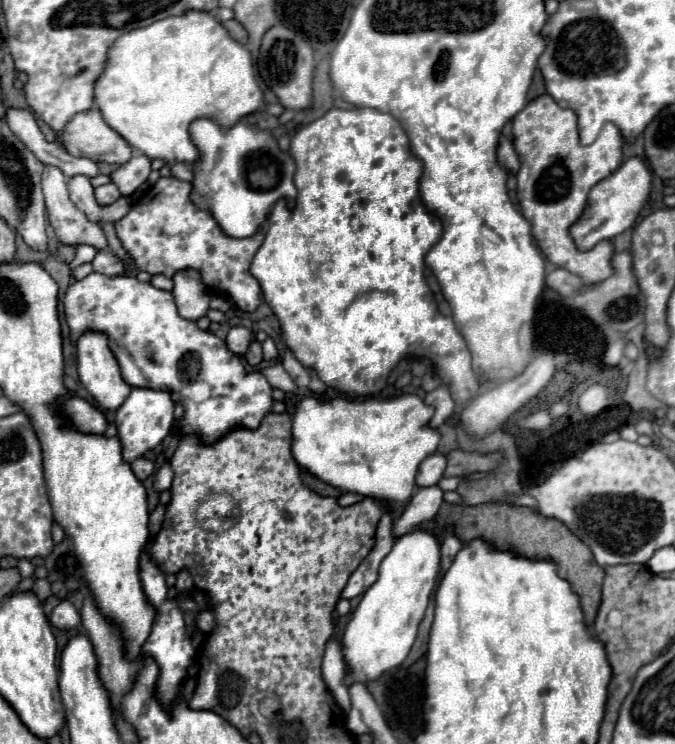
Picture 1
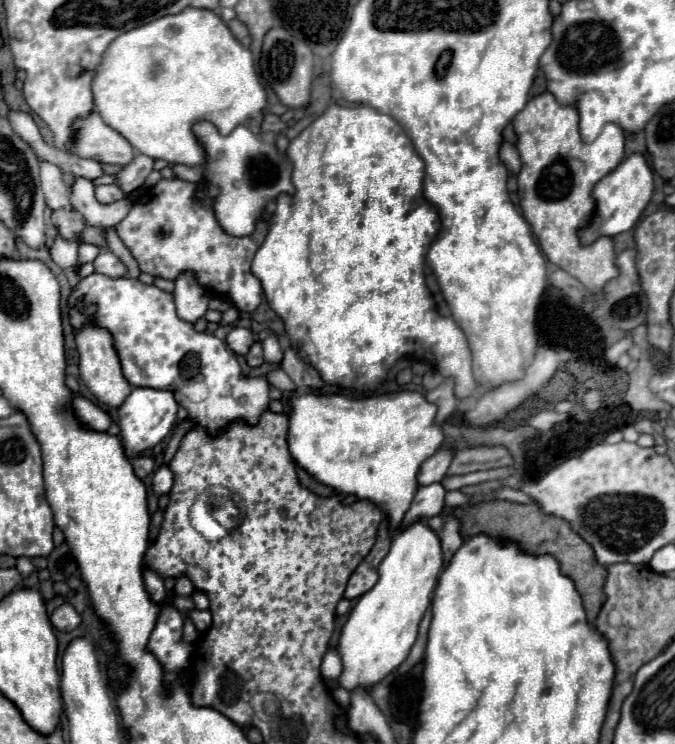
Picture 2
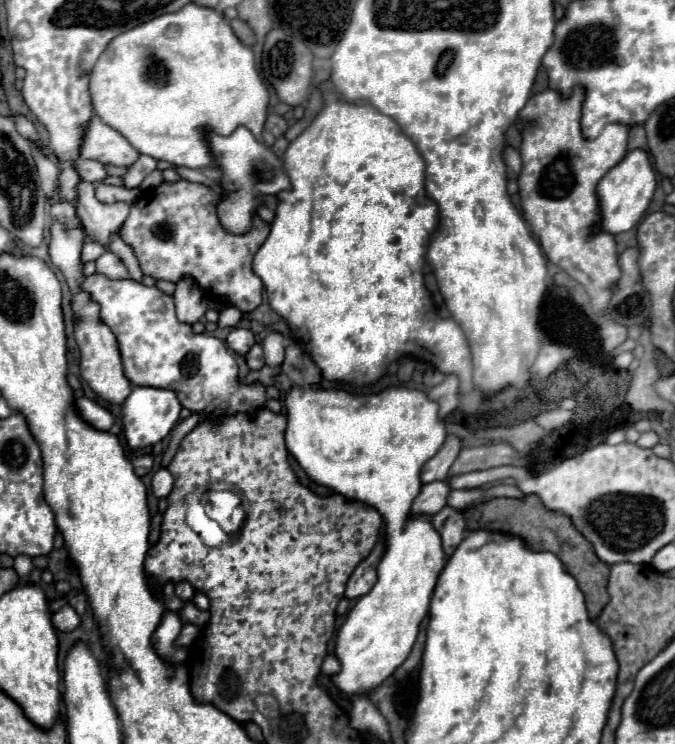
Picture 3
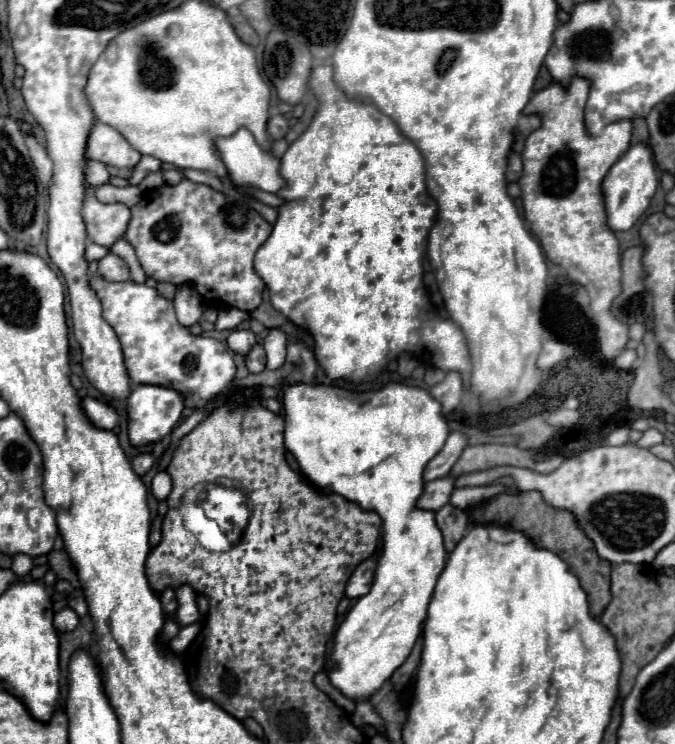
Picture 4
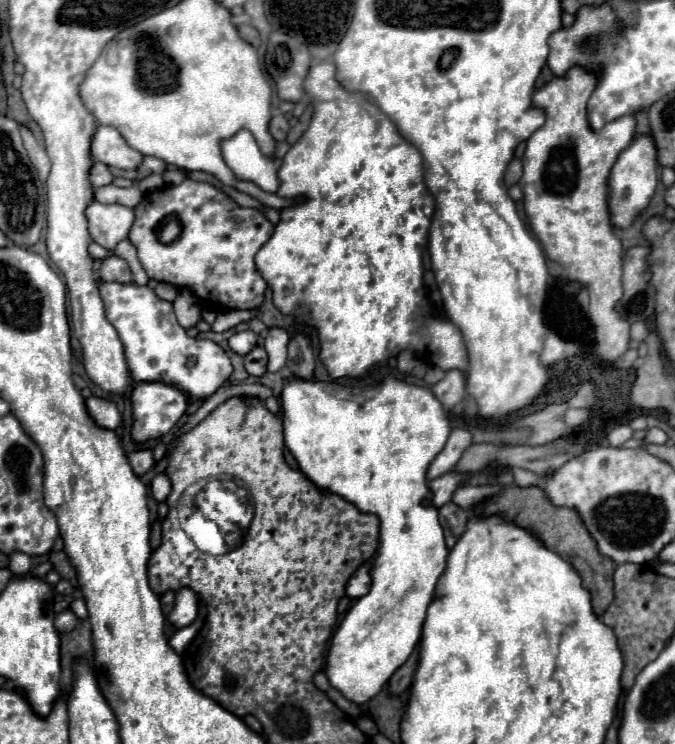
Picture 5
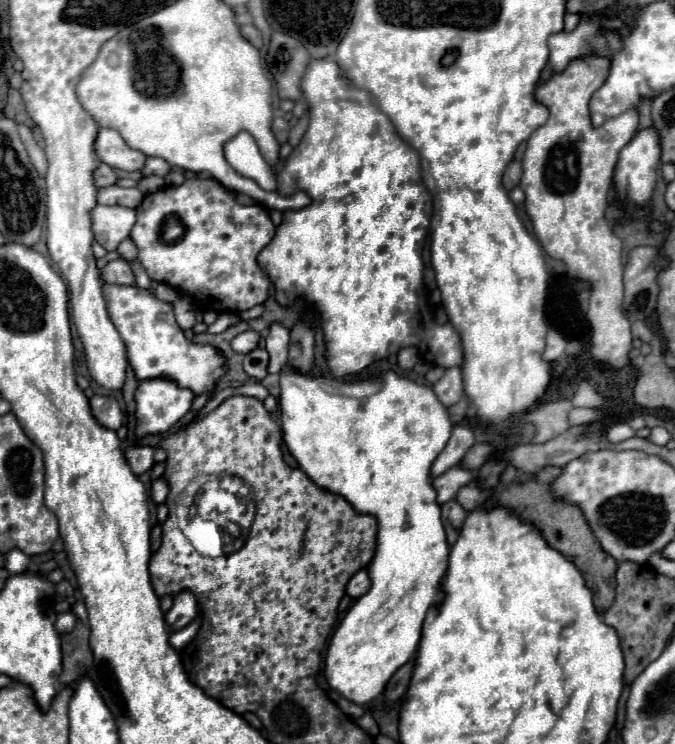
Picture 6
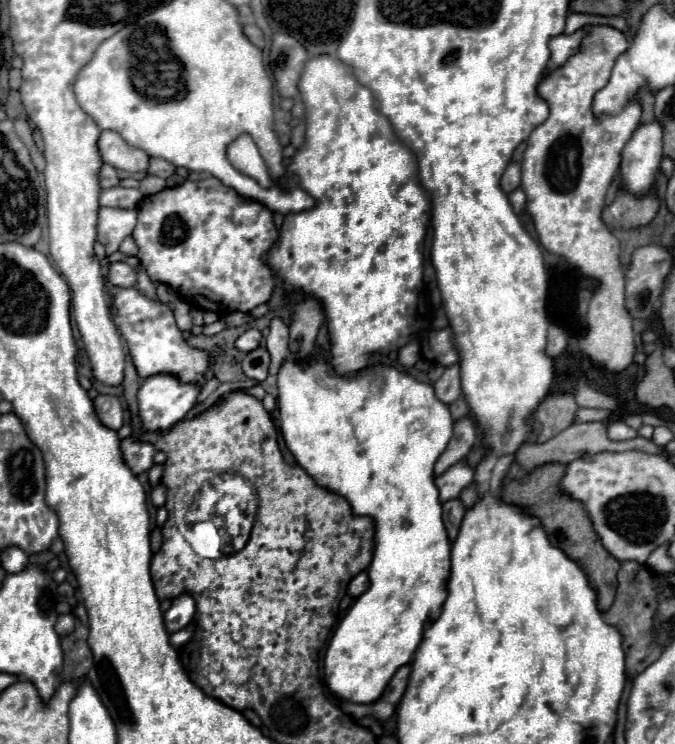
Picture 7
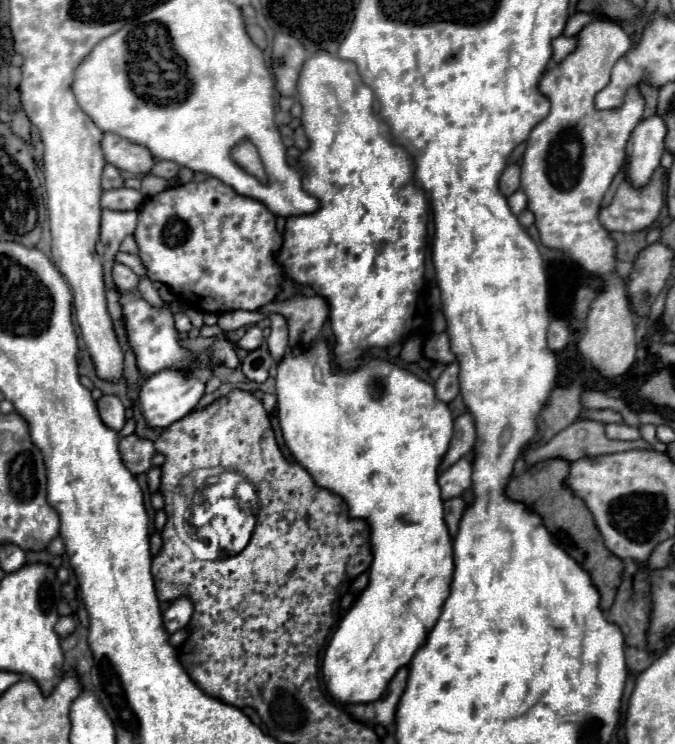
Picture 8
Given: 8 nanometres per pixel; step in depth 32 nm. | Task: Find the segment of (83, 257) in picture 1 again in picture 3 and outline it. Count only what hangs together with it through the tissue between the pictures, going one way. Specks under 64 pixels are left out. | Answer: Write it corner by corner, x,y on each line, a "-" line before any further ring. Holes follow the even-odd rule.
86,242
86,244
84,244
84,252
82,252
82,260
84,260
84,262
98,260
104,252
106,252
106,248
104,248
102,244
96,244
96,242

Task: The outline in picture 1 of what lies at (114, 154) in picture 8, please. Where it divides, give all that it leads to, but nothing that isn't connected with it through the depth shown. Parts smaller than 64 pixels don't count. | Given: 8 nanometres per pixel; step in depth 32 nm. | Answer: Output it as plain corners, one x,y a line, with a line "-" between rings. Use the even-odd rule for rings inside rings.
96,108
74,116
64,132
64,148
72,156
92,158
94,162
126,164
132,158
130,144
114,132

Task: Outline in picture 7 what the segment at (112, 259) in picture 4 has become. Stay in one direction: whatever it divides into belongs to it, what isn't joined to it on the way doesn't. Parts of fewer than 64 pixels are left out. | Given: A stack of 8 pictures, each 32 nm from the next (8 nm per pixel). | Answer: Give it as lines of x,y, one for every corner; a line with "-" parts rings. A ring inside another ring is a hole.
112,262
110,264
108,280
110,280
110,284
114,284
118,288
134,288
138,276
136,276
136,272
128,264
124,264
124,262

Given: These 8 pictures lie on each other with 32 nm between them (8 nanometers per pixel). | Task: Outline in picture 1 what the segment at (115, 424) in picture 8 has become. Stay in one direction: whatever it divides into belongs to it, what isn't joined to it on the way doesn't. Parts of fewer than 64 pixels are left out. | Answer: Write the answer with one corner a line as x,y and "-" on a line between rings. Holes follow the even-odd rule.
72,396
68,398
60,412
72,420
72,424
80,430
80,432
88,432
88,434
104,434
104,430
108,428
108,418
106,414
96,408
94,404
90,404
88,400
84,398
78,398
78,396

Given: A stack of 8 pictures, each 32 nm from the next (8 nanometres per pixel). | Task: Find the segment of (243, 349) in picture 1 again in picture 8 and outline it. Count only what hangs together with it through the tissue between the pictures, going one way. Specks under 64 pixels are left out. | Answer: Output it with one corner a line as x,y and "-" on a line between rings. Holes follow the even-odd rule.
250,326
250,328
246,330
246,334
244,334
244,338
238,342
238,346
250,352
250,350
256,350
256,348
262,344
262,340
264,340
262,328
258,328
258,326

